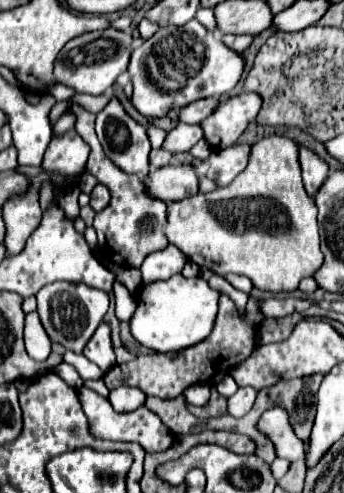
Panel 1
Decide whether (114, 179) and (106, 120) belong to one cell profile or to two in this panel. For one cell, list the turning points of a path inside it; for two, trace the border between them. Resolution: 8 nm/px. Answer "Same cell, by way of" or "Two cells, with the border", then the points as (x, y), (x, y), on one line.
Two cells, with the border (95, 114), (95, 131), (106, 156), (122, 172), (135, 174), (142, 178)

